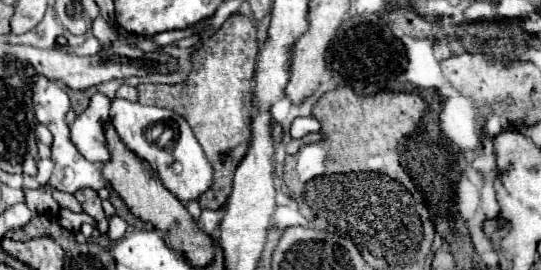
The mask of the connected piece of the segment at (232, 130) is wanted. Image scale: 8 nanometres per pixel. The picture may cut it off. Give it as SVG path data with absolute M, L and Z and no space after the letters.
M230 16L220 30L210 36L204 46L192 52L192 70L182 84L138 84L140 104L170 108L186 118L194 130L200 146L204 148L212 168L214 184L198 198L200 208L216 210L230 196L230 184L238 160L246 154L250 144L250 118L252 118L252 74L256 66L258 40L256 26L248 16Z

